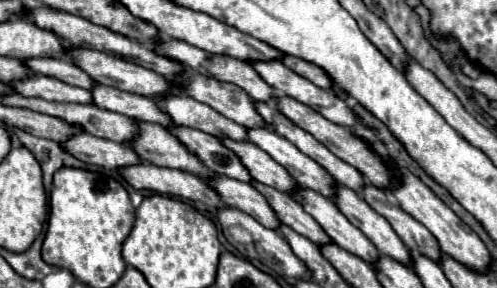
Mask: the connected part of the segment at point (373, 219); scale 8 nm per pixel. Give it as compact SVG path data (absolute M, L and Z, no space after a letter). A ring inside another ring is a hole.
M337 186L335 204L347 216L347 220L377 246L381 254L387 254L389 258L403 262L403 266L411 266L413 256L409 248L395 234L391 224L381 214L377 214L365 200L361 200L357 192L353 192L347 186Z

